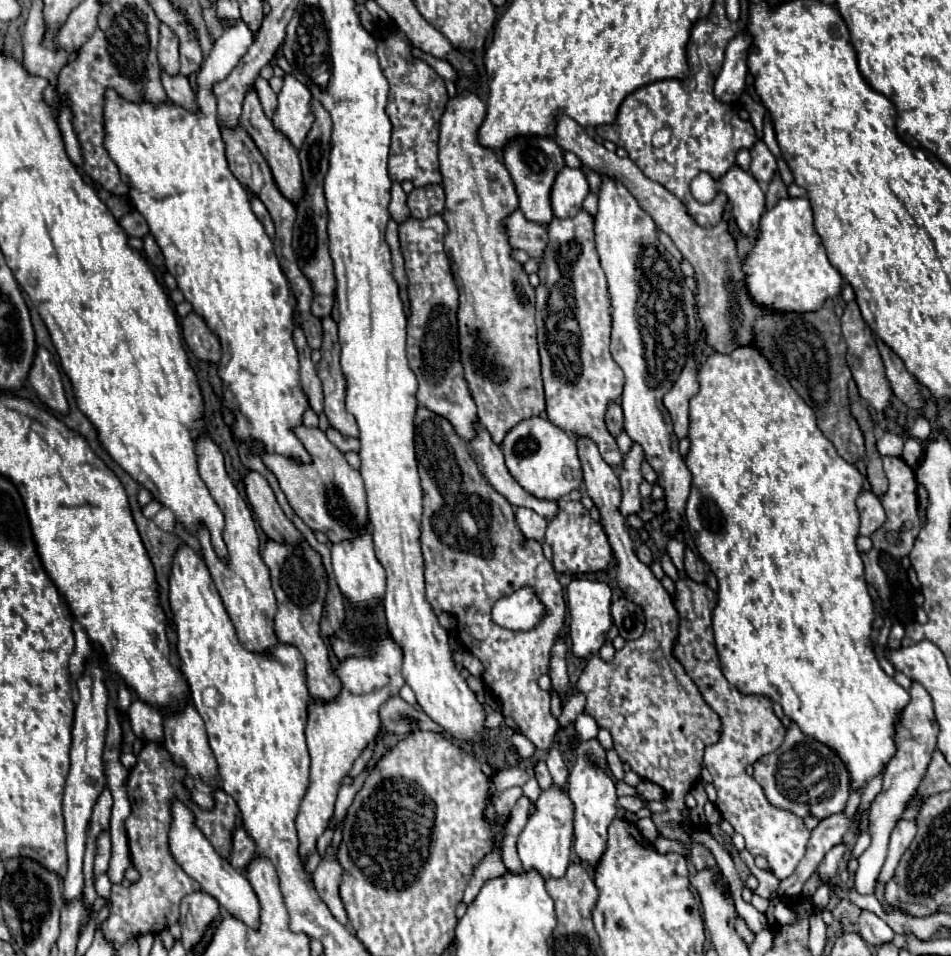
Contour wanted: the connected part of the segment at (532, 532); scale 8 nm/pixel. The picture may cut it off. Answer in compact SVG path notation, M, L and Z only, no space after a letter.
M518 507L518 509L516 509L516 523L518 523L518 527L522 529L522 533L524 533L526 539L544 541L548 521L546 521L544 517L540 517L536 511Z

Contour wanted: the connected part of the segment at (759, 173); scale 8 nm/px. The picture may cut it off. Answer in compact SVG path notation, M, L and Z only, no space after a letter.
M758 139L754 143L754 147L750 149L750 155L752 155L752 165L750 165L750 173L762 183L762 185L768 185L770 179L774 177L776 173L776 159L774 155L768 151L766 143L762 139Z

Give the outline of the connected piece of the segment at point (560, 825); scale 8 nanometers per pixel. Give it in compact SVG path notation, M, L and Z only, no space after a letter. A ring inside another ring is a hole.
M552 783L544 789L534 803L536 811L530 815L524 831L518 837L518 855L524 869L536 869L544 879L562 877L570 863L570 847L572 847L572 823L574 823L574 805L570 805L570 797L566 797L566 789Z

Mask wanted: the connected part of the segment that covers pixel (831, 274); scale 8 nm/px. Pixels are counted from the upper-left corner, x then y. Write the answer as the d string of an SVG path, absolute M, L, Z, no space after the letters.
M806 197L782 199L760 219L760 229L742 261L748 297L774 313L806 313L822 309L828 297L842 289L842 275L826 257L826 249L814 229L812 209Z

